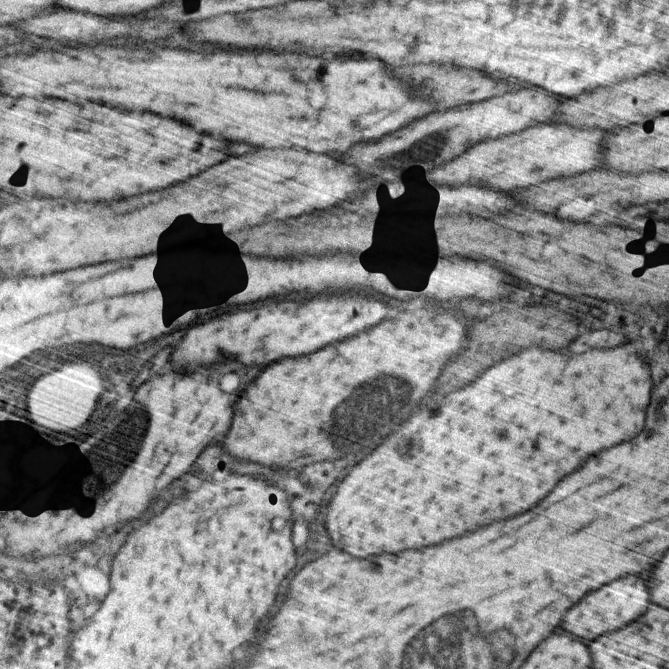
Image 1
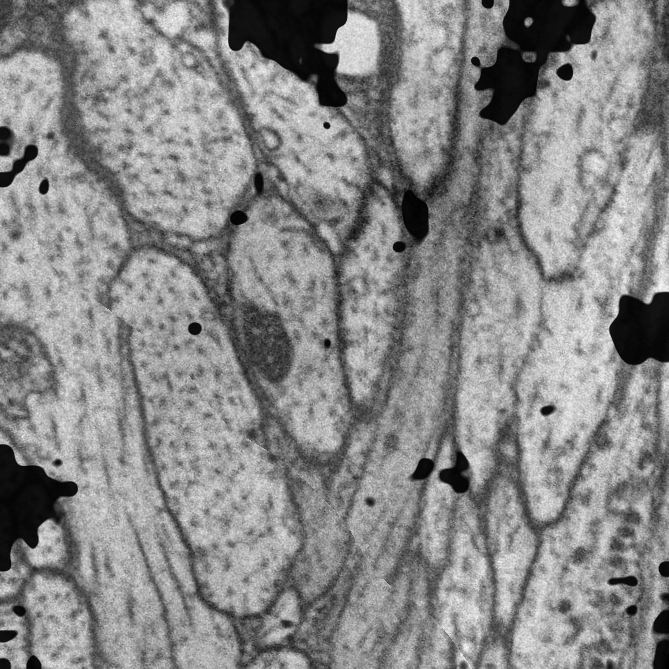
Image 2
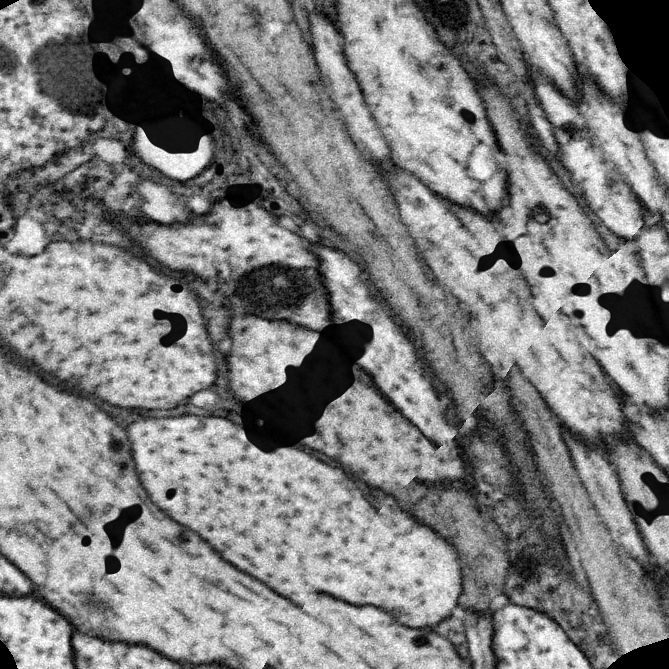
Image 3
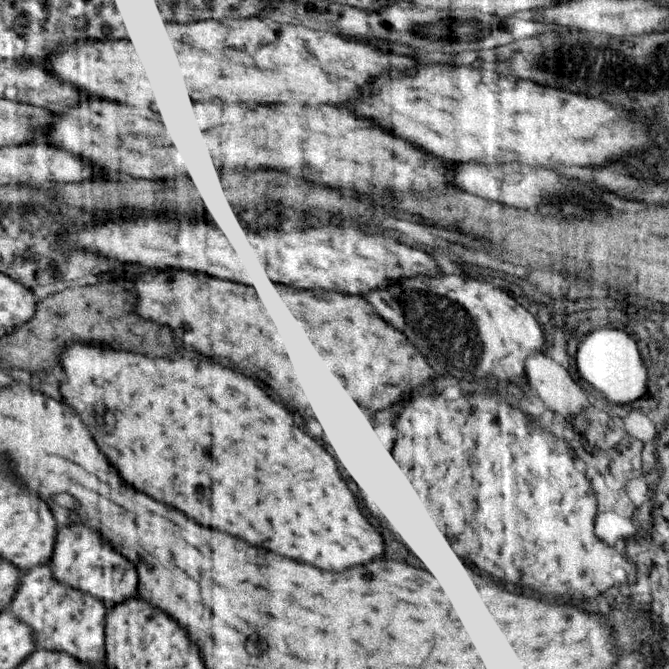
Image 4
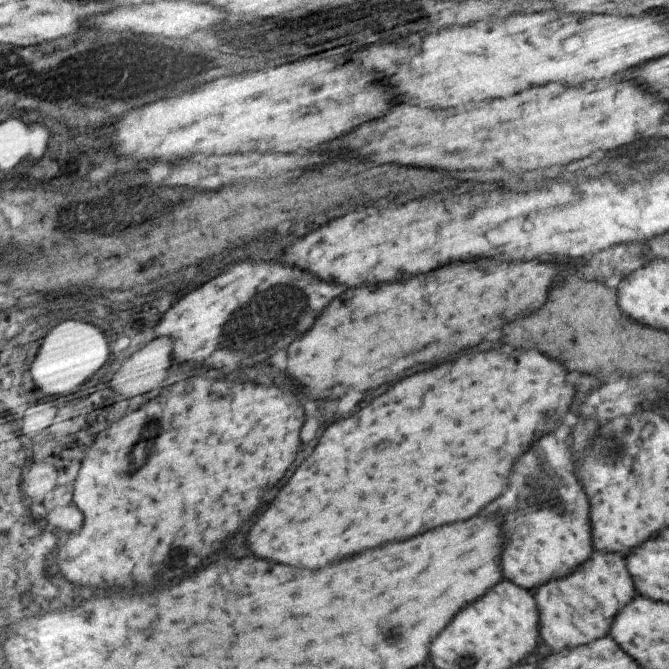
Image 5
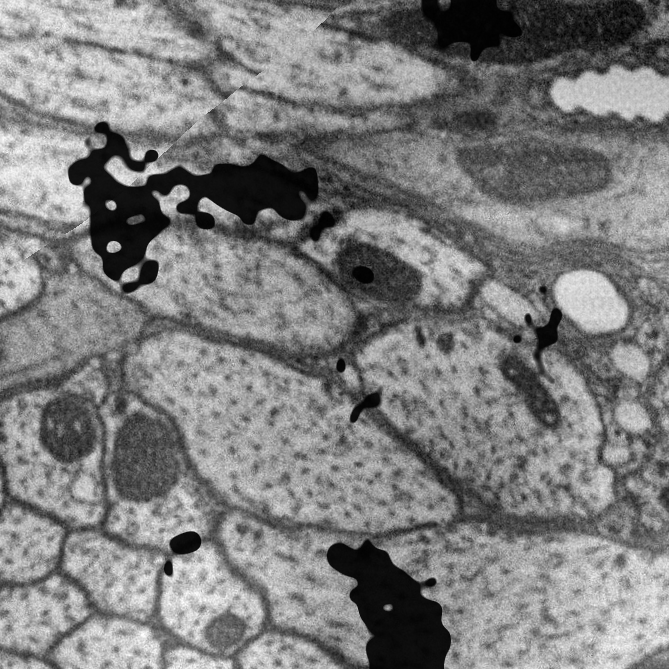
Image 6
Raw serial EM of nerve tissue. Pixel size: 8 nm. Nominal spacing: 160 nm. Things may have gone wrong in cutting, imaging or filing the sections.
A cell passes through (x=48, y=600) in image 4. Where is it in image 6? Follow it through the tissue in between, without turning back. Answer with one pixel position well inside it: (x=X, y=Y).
(x=122, y=581)

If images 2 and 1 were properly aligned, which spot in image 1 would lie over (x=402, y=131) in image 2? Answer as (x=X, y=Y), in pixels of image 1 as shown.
(x=142, y=318)

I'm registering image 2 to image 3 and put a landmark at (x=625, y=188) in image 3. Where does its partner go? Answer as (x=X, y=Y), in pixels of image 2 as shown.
(x=666, y=376)

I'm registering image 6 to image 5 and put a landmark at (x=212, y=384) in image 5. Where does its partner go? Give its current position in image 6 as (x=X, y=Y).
(x=457, y=346)

